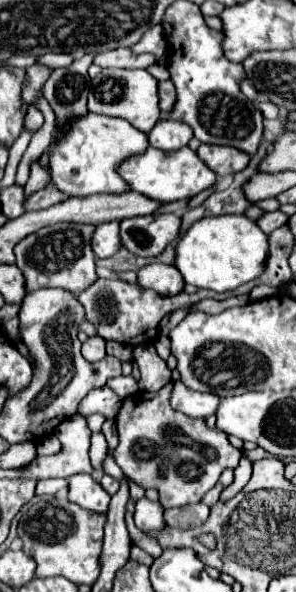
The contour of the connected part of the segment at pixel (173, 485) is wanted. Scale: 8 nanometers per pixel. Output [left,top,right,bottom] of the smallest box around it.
[115,384,241,508]

